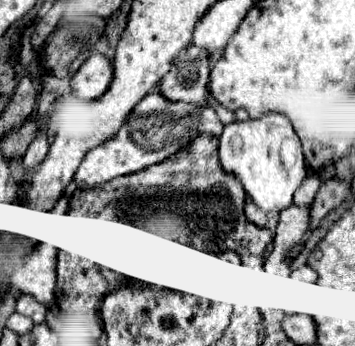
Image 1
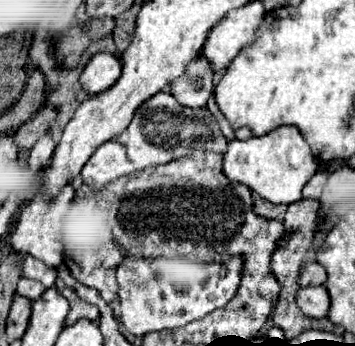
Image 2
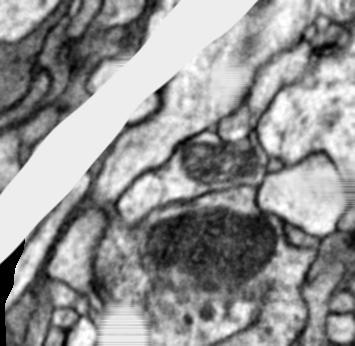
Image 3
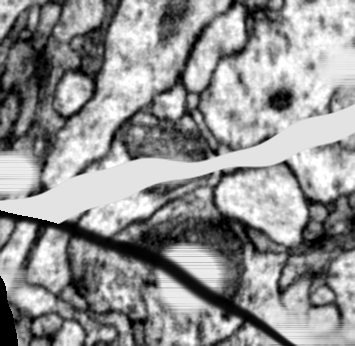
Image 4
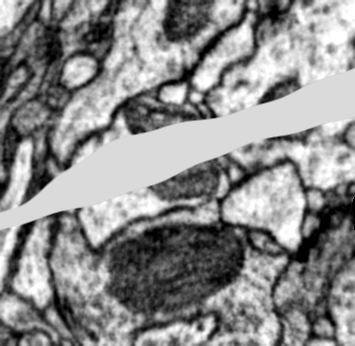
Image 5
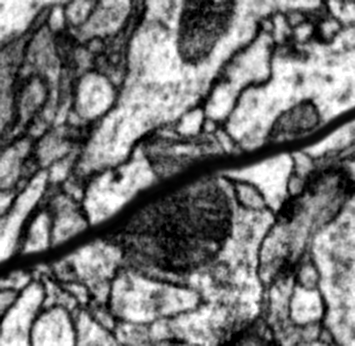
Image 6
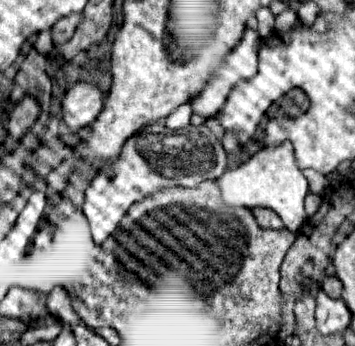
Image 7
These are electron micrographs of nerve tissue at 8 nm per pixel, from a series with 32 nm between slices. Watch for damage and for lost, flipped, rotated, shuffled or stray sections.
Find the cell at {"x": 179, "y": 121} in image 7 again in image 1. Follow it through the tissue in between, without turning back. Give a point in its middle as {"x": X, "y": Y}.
{"x": 189, "y": 79}

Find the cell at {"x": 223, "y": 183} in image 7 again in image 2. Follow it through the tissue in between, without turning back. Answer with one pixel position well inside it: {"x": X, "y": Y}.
{"x": 277, "y": 165}

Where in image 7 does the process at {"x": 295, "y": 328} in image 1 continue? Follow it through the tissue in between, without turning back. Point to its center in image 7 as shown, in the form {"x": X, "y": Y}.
{"x": 334, "y": 317}

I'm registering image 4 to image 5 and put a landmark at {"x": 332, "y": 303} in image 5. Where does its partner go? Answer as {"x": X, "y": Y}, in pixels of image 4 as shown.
{"x": 333, "y": 276}

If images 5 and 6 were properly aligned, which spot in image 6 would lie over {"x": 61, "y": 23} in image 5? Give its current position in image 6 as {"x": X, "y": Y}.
{"x": 74, "y": 33}

